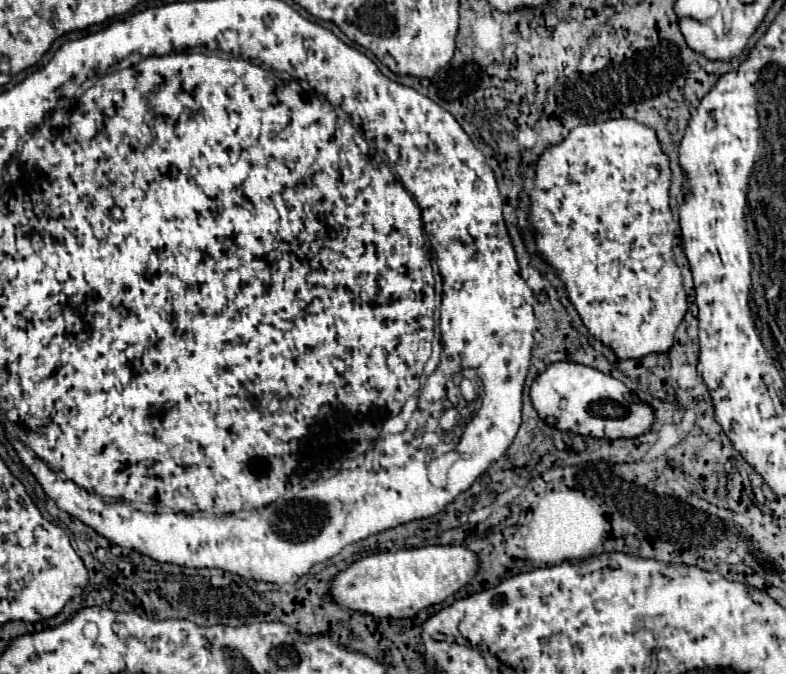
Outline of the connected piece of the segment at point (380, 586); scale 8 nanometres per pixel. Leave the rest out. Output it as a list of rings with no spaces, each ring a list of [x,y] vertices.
[[[423,546],[373,554],[353,562],[331,580],[331,598],[339,606],[375,618],[411,618],[419,610],[439,604],[463,588],[475,576],[477,566],[477,556],[463,546]]]

